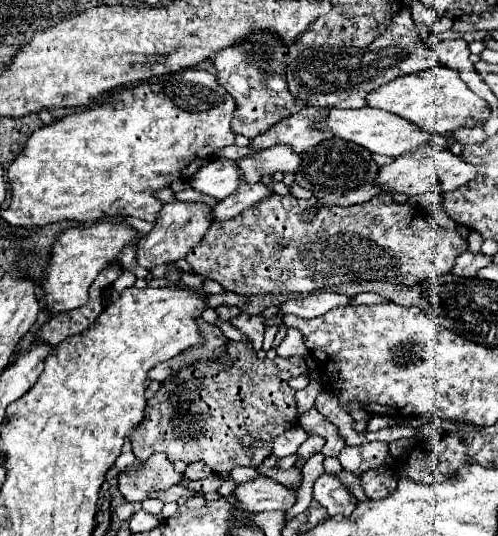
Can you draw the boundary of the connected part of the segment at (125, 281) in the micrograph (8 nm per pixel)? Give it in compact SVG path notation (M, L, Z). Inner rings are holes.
M124 272L124 274L120 274L120 278L114 282L114 290L122 294L126 288L132 288L132 286L134 286L134 280L136 280L136 276L134 276L132 272Z

